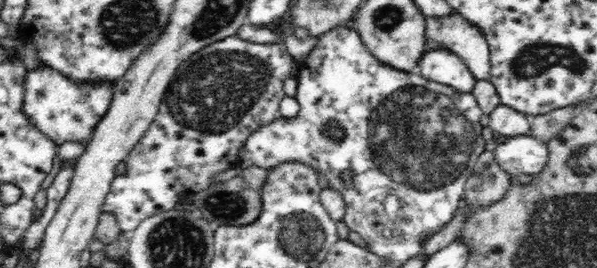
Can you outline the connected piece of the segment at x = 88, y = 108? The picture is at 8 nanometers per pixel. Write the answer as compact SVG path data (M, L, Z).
M40 60L37 68L27 72L22 109L30 124L58 147L65 142L77 142L85 150L97 123L109 110L113 94L113 81L73 81Z

